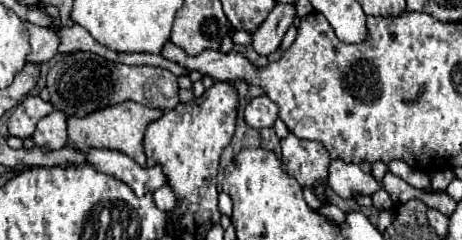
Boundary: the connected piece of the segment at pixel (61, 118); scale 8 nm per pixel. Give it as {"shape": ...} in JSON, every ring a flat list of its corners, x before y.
{"shape":[[52,111,38,121,32,135,34,143,44,149,62,149,66,145,66,115,62,111]]}

